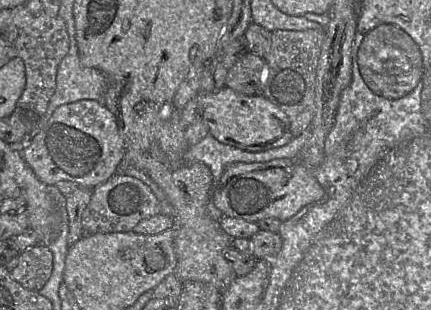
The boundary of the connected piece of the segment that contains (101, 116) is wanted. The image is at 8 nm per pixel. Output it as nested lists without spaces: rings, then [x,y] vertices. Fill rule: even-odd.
[[[88,99],[63,104],[56,108],[48,119],[45,116],[45,125],[19,147],[25,162],[44,184],[56,185],[62,180],[67,180],[89,189],[95,188],[116,174],[125,155],[125,142],[114,115],[102,101]]]

